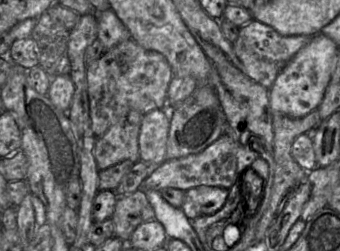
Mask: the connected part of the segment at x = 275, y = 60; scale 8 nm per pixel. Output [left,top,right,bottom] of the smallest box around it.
[233,18,311,90]

